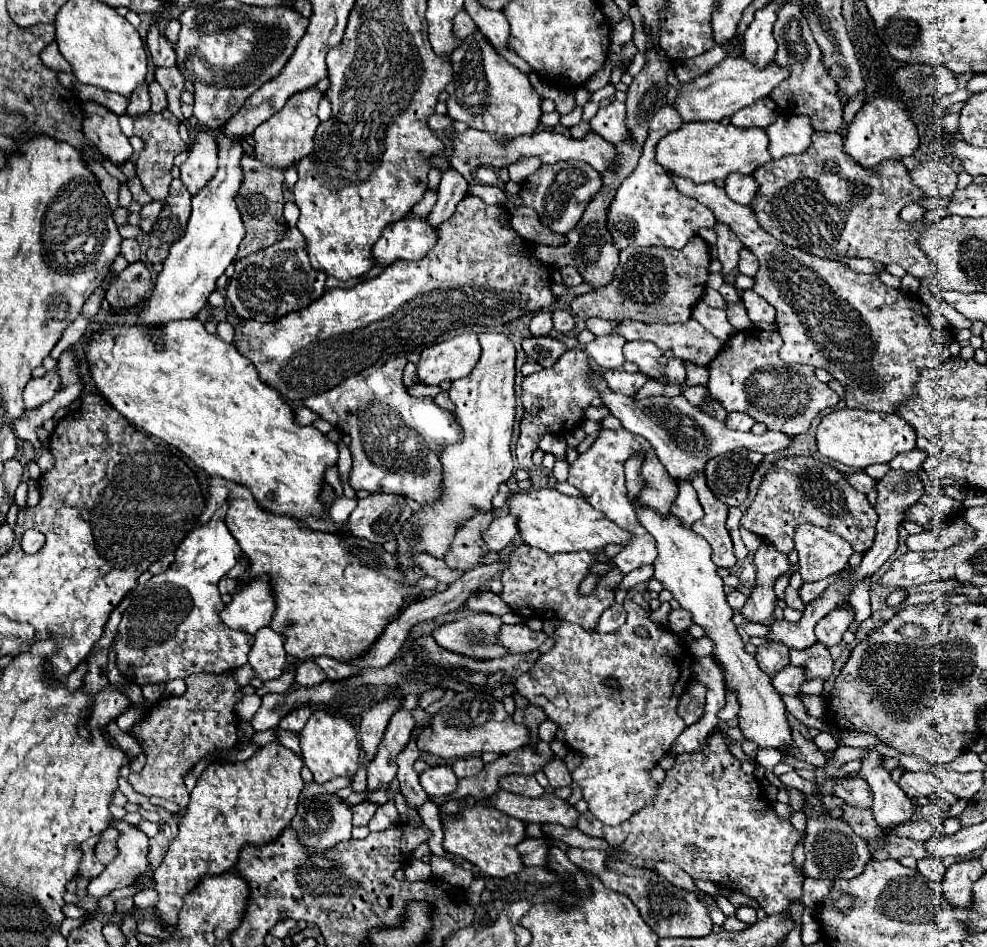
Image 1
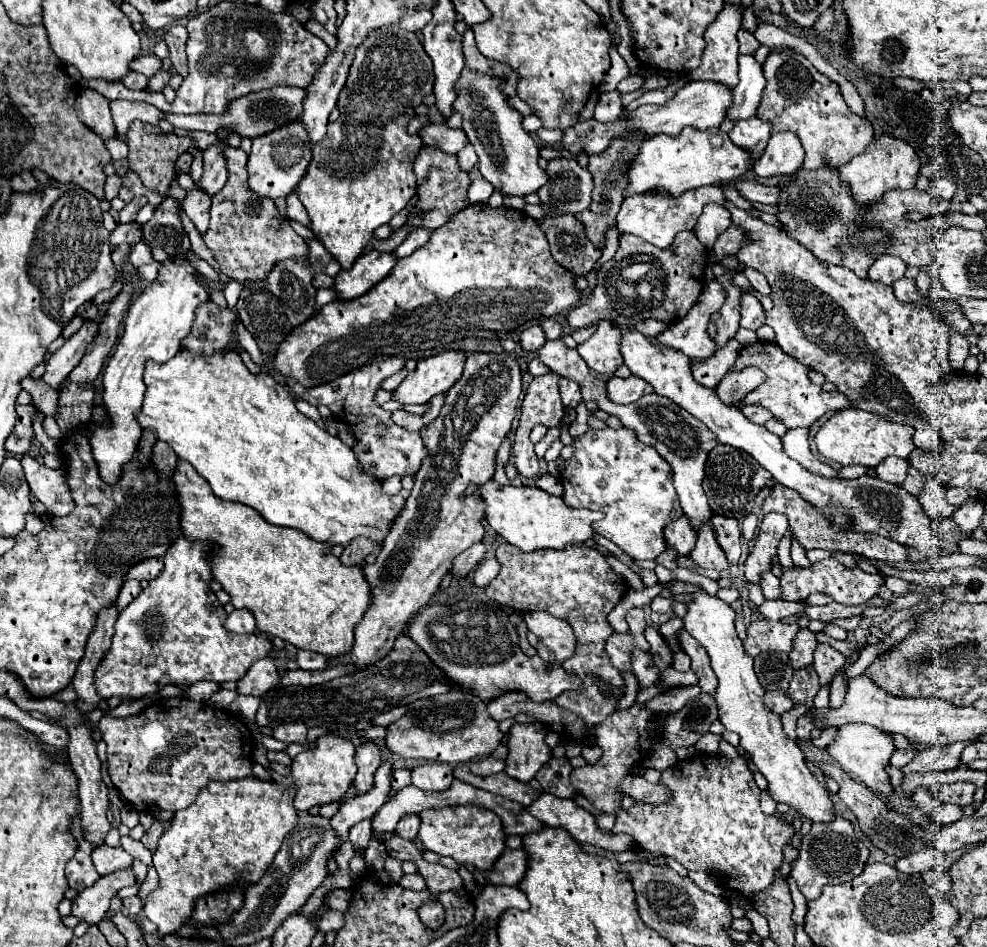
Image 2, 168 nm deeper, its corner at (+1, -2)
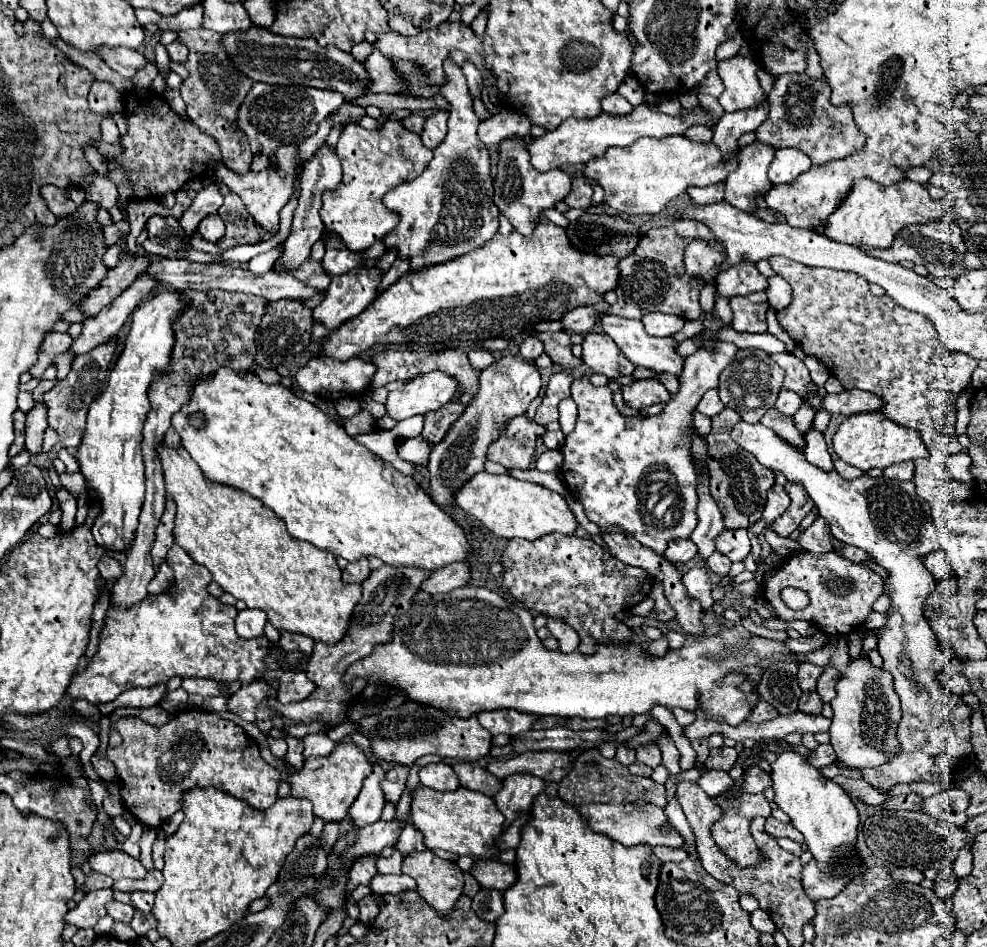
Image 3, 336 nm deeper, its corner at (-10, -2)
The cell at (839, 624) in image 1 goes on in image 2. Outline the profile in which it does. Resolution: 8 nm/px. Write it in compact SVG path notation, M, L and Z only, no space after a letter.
M820 642L816 646L816 650L814 650L814 670L818 672L822 686L832 682L832 676L844 666L844 662L846 662L846 658L836 648L832 648L830 644Z

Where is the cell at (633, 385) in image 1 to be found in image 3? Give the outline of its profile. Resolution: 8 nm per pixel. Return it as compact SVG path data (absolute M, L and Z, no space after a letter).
M657 378L635 380L629 386L623 386L623 400L627 406L641 410L651 404L665 404L671 398L667 388Z

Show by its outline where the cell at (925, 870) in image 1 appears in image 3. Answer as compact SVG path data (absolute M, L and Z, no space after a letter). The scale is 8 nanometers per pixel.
M943 880L943 882L937 882L937 884L935 884L935 894L937 894L941 900L945 900L945 902L949 904L949 900L953 898L957 886L959 886L959 884L957 884L955 880Z

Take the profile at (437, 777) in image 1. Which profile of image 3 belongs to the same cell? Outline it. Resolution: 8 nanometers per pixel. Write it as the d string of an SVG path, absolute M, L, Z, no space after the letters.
M447 762L427 764L427 766L419 768L419 780L423 786L433 788L433 790L441 790L441 792L449 792L459 786L457 774L453 772L453 768Z

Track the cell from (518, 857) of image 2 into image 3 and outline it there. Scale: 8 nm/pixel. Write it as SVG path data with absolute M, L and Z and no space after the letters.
M479 860L469 868L469 874L483 886L505 892L511 884L515 884L517 874L513 864L501 864L495 860Z

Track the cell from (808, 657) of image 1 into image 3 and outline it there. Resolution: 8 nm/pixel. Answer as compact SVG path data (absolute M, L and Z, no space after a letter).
M809 692L799 700L799 710L805 714L821 714L821 708L823 708L823 702L817 696L817 692Z

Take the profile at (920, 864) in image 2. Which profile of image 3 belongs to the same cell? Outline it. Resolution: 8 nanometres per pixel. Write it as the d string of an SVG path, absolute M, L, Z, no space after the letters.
M897 868L891 872L891 876L897 882L911 882L911 884L919 884L923 880L923 872L917 868Z

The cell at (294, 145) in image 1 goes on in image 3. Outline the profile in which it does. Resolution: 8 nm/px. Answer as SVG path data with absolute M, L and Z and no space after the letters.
M281 146L277 152L275 152L275 158L279 162L279 168L277 170L263 170L259 174L255 172L247 172L247 174L237 174L237 172L231 172L229 168L225 168L221 162L215 162L209 170L215 178L223 180L231 192L235 192L247 212L253 216L253 220L259 224L261 230L265 232L273 232L277 234L279 232L279 212L281 208L289 202L291 194L293 194L293 182L295 182L295 164L297 164L297 148L295 146Z

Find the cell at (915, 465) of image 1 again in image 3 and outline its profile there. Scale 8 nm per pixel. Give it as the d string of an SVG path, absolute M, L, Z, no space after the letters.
M913 462L905 464L893 464L883 470L883 476L887 478L897 478L897 480L913 480Z

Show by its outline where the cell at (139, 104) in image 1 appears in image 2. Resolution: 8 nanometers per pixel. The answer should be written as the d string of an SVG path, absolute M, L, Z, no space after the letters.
M128 72L122 80L122 84L130 90L146 90L146 84L148 84L148 78L138 74L138 72Z

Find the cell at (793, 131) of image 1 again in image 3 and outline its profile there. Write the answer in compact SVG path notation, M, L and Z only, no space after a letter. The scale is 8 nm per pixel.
M781 148L775 152L775 158L769 166L769 180L771 184L785 184L795 180L799 174L811 168L809 156L795 148Z

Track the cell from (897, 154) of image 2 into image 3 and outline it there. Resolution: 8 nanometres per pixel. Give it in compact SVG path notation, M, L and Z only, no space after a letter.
M855 180L851 194L841 202L833 216L829 216L823 236L857 248L891 248L899 230L913 224L945 220L951 214L951 206L953 202L931 198L925 186L919 182L901 180L895 186L883 188L873 180Z

